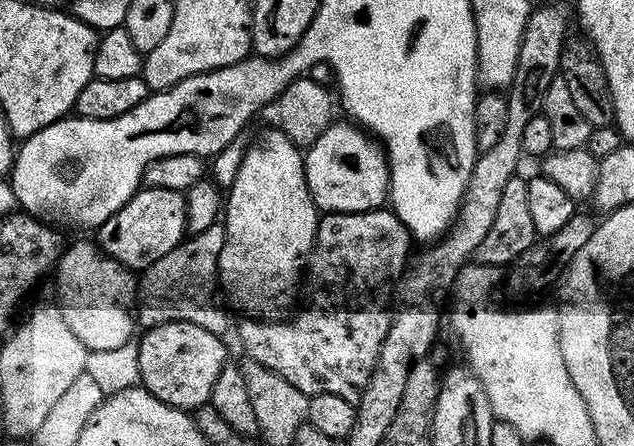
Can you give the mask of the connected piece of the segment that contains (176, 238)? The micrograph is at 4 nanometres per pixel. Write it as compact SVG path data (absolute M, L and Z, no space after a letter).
M141 187L114 213L98 230L98 247L112 260L129 270L147 270L154 268L170 250L181 244L186 236L186 206L184 193L174 190L158 190Z

